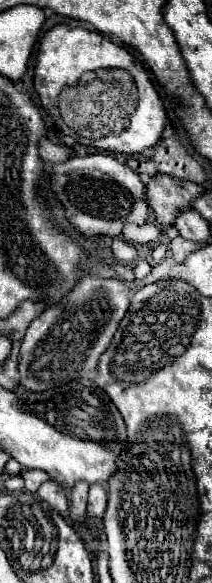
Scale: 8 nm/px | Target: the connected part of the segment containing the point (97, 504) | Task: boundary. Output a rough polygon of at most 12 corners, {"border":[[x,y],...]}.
{"border":[[91,484],[87,514],[101,518],[107,508],[107,492]]}

